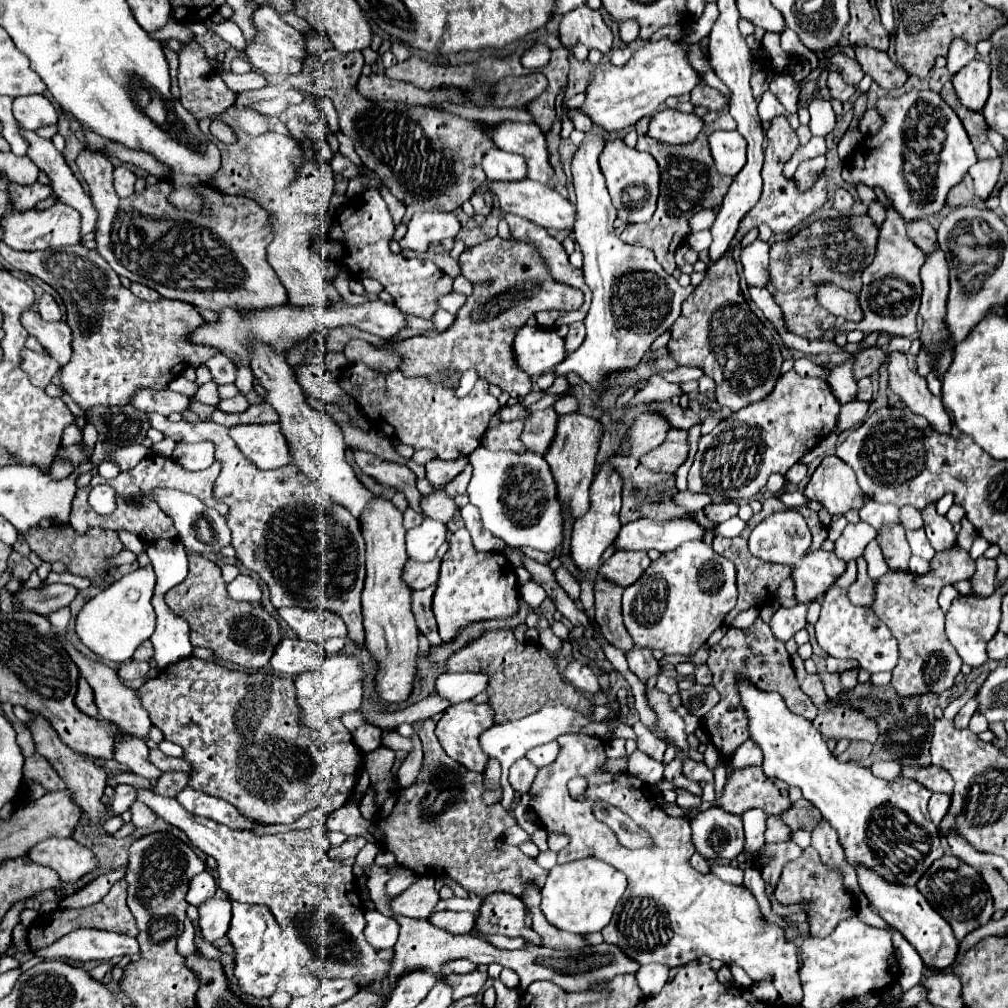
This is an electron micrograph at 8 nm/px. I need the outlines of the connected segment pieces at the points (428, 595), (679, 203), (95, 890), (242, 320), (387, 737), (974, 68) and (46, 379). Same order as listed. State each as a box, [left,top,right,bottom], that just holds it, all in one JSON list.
[[411,583,441,645],[621,119,735,273],[59,865,127,909],[191,305,327,395],[381,729,411,751],[951,61,989,111],[23,349,61,389]]

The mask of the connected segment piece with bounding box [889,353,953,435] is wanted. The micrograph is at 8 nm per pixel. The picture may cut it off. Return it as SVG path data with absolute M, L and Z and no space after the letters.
M891 353L889 387L917 415L923 415L937 433L951 433L951 419L939 397L927 389L927 381L907 365L903 353Z

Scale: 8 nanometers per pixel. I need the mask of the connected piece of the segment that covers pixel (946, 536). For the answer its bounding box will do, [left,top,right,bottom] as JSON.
[921,503,957,551]

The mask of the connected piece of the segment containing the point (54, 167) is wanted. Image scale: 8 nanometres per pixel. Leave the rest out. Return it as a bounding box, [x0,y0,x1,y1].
[19,129,97,237]

